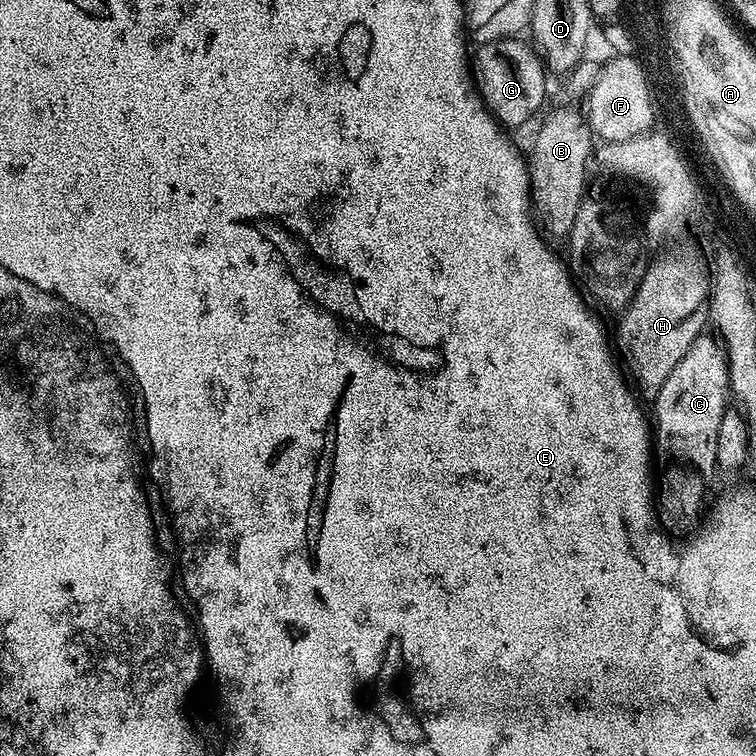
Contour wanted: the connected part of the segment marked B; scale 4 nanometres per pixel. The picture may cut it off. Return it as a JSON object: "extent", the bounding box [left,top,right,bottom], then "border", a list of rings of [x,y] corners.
{"extent":[526,110,594,238],"border":[[[576,110],[551,111],[545,118],[544,125],[536,132],[532,157],[529,155],[526,160],[530,204],[542,228],[544,223],[543,231],[549,237],[567,238],[571,233],[579,203],[586,199],[584,179],[588,176],[588,159],[592,156],[592,146],[594,147],[594,137],[582,123],[581,113],[579,116]]]}

